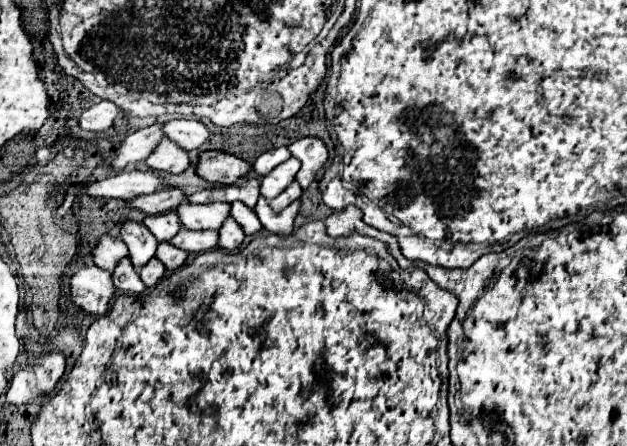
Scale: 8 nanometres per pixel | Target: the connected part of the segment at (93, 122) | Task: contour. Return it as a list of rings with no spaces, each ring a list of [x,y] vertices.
[[[100,101],[98,105],[92,105],[82,113],[80,125],[82,129],[88,129],[88,131],[106,131],[114,125],[120,113],[122,111],[112,101]]]

